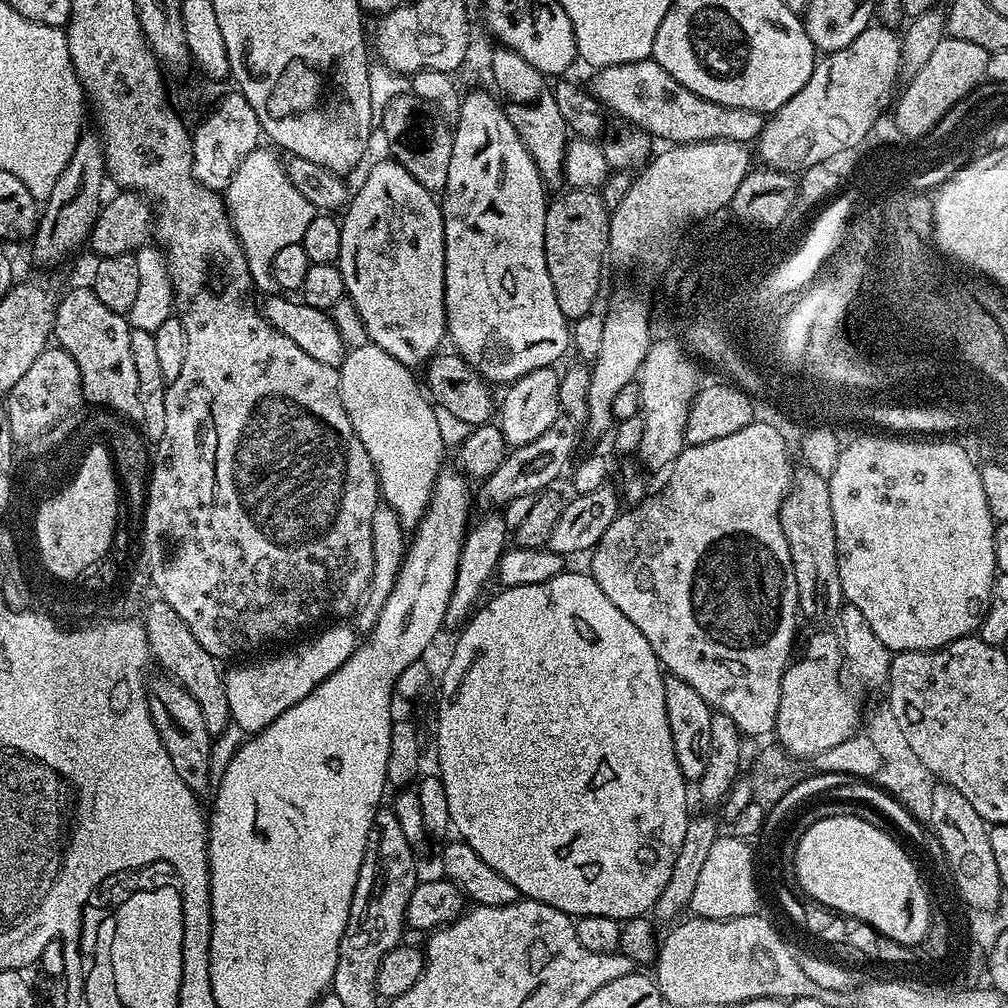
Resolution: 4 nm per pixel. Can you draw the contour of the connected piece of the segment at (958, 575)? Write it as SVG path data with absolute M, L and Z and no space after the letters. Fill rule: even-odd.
M876 434L880 436L856 436L852 438L847 446L842 450L841 456L838 458L838 464L833 470L831 477L827 479L828 489L830 490L830 510L834 510L834 534L836 535L836 545L838 546L838 578L842 578L842 590L844 591L844 599L847 603L858 606L862 610L863 617L870 622L870 627L874 630L874 634L878 636L878 641L882 642L888 651L892 654L898 652L929 652L935 648L944 648L950 642L954 642L963 636L973 635L979 629L982 618L986 614L986 610L990 606L990 598L992 597L992 587L997 578L996 563L994 562L994 530L997 523L992 518L992 511L986 502L986 493L982 490L982 478L977 461L972 461L972 456L960 444L951 444L948 438L901 438L896 434Z

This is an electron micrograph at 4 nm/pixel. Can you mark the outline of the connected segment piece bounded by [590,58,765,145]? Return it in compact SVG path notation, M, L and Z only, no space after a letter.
M654 59L606 66L595 73L590 92L609 113L617 112L621 121L647 132L649 137L673 144L697 144L711 140L755 141L764 128L765 117L754 110L722 106L702 98L686 86L674 82Z

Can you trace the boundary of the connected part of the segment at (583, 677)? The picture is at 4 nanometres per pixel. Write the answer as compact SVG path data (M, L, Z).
M565 570L546 582L504 588L481 612L480 610L481 608L463 625L464 633L457 638L456 645L452 648L448 669L445 670L444 677L440 680L440 709L436 712L436 760L440 763L438 775L440 781L448 786L446 802L450 802L451 827L454 832L456 828L455 835L468 844L474 850L474 854L478 854L478 858L482 858L482 862L486 862L486 866L498 870L498 874L502 874L502 878L510 878L510 882L514 882L521 897L537 900L546 906L554 906L570 917L601 916L623 922L635 916L651 913L656 907L658 898L666 890L666 881L670 878L670 870L674 870L674 858L678 858L678 850L682 850L682 842L686 838L686 826L690 819L690 811L688 812L690 784L684 779L674 750L674 738L670 734L670 718L664 689L666 676L662 671L660 659L654 654L650 642L646 642L646 638L642 638L642 630L638 630L638 626L634 626L634 622L630 622L630 618L626 618L626 614L622 614L622 610L618 610L618 606L614 606L614 602L610 602L610 598L606 598L606 594L602 594L602 586L598 586L596 579L587 571Z

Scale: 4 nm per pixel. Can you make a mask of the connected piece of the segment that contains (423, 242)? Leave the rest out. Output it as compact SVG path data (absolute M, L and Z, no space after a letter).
M383 159L378 161L365 174L360 189L355 189L354 195L348 202L346 211L340 220L342 250L340 251L338 267L344 279L345 293L352 299L354 306L358 306L358 314L362 314L362 322L366 322L366 334L369 341L377 344L382 350L386 350L386 354L398 358L398 362L402 362L406 367L416 370L419 369L419 364L420 367L427 365L429 359L435 356L438 349L443 345L440 343L445 343L446 340L446 325L444 322L444 213L437 197L428 192L426 186L422 186L422 182L414 179L396 160Z

